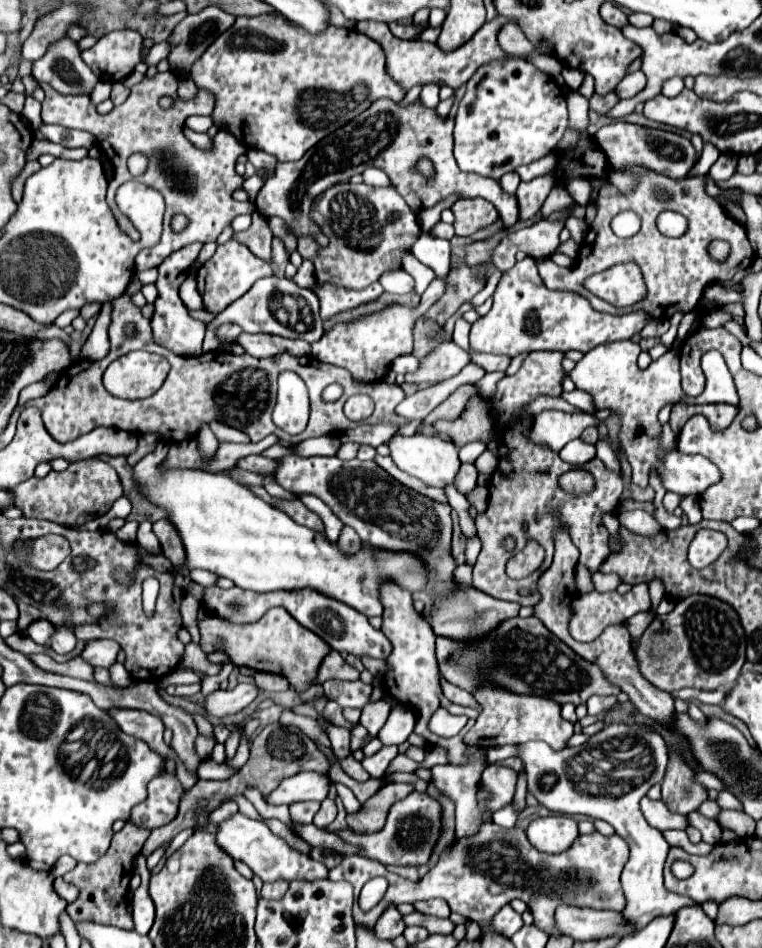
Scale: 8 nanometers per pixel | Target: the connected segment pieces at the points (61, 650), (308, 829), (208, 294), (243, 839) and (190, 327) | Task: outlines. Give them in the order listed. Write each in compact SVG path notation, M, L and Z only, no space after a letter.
M59 628L59 630L55 630L51 648L53 648L57 654L69 654L69 652L73 652L75 644L77 644L77 640L75 640L71 628Z
M291 820L291 826L297 832L297 836L301 836L305 842L309 842L315 848L329 848L329 850L341 852L341 856L353 856L359 850L355 846L349 846L349 844L341 842L341 838L337 838L335 834L315 828L313 824L299 824L299 822Z
M229 240L221 246L217 246L217 252L213 254L211 260L207 260L199 270L197 270L197 286L199 286L199 292L205 300L205 306L211 310L211 312L221 312L225 310L231 302L239 300L259 278L263 276L271 276L271 266L257 258L247 246L243 246L241 242L237 240Z
M237 812L237 814L233 814L227 820L217 824L215 842L233 860L245 862L263 882L273 882L273 880L279 880L279 878L283 878L287 882L291 882L295 878L315 880L315 878L325 878L327 876L327 868L325 868L323 862L317 862L309 856L303 856L303 854L291 850L279 836L275 836L269 830L269 826L263 820L247 818L241 812Z
M189 244L181 250L177 250L173 256L165 258L163 264L159 266L159 278L157 278L157 290L159 296L155 300L155 314L151 318L151 328L153 328L153 338L159 346L171 350L177 356L199 356L203 354L201 346L203 346L203 338L205 338L205 324L201 320L195 320L189 316L185 304L179 298L179 286L185 282L187 274L189 274L189 266L191 262L197 260L199 252L201 252L201 244Z

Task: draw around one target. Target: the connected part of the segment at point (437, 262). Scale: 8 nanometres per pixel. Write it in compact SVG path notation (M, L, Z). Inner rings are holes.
M419 232L417 242L411 248L413 256L423 262L425 266L433 268L433 272L441 278L445 278L449 274L449 242L441 240L441 238L431 238L427 232Z

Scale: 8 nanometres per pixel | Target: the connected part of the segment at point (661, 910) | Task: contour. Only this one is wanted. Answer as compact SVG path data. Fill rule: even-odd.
M625 722L605 724L603 730L593 734L589 738L589 742L581 746L581 752L577 748L553 750L551 746L547 746L543 742L527 742L527 744L521 744L520 746L505 745L488 749L487 760L489 764L501 762L509 757L517 757L523 760L527 780L529 780L529 790L533 792L533 796L537 798L539 804L547 806L553 812L561 812L561 814L569 814L569 816L583 814L583 816L589 816L589 818L605 820L629 844L631 858L629 858L629 862L623 870L623 876L621 876L623 892L625 892L625 898L627 898L627 906L625 906L623 914L629 920L635 922L637 930L647 926L647 922L651 922L657 916L673 914L673 910L679 910L679 906L695 906L695 900L685 898L685 896L683 898L679 898L679 896L673 898L673 892L665 890L661 868L665 866L669 844L659 830L655 830L653 826L647 824L647 820L643 818L643 812L639 810L639 800L649 792L649 788L653 784L663 780L663 774L665 774L665 768L667 768L667 744L657 730L647 732L641 726L631 726L631 724L625 724ZM569 762L573 762L573 778L585 778L585 784L577 784L575 780L569 778L569 772L567 772Z

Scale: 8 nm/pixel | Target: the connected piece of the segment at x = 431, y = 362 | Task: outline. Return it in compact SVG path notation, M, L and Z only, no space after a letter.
M450 341L441 344L433 354L421 358L421 366L415 374L407 374L407 382L441 382L457 375L468 363L468 353Z

